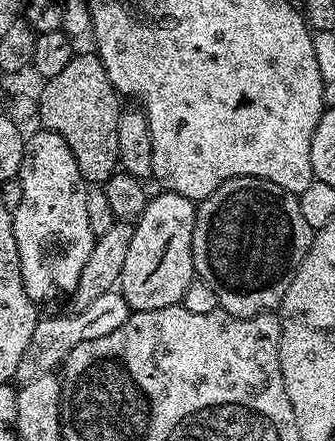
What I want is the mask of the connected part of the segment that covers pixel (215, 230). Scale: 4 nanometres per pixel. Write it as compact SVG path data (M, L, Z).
M256 177L229 179L198 202L193 263L198 280L217 291L219 309L234 317L257 317L282 306L285 291L311 246L313 231L301 216L296 194Z

